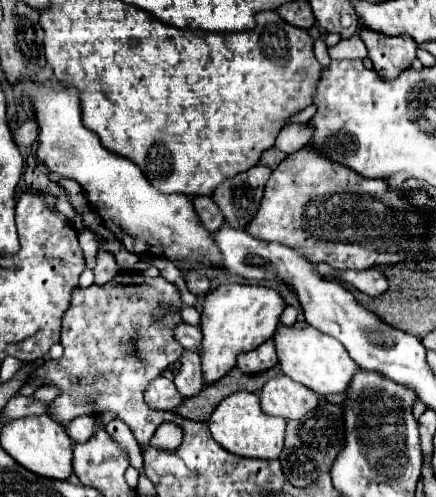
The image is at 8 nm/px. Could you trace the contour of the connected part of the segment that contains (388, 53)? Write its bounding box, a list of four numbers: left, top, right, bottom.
[359,30,417,80]

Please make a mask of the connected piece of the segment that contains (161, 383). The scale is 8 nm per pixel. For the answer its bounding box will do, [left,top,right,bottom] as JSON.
[145,376,183,410]

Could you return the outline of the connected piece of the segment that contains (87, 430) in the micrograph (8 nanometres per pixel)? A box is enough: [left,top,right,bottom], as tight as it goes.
[65,418,95,442]

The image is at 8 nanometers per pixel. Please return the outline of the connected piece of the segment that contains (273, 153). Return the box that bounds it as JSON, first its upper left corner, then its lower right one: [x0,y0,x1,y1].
[259,148,287,170]

